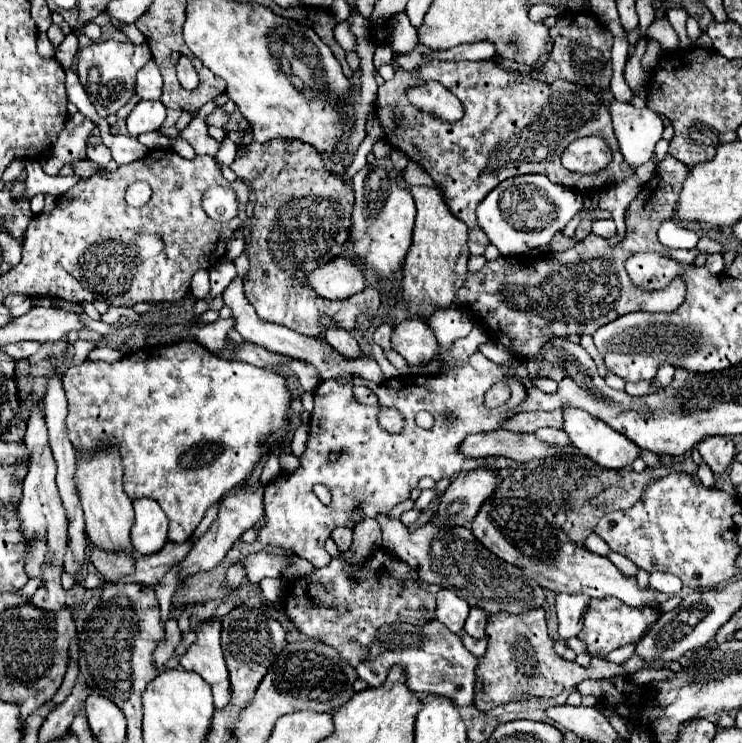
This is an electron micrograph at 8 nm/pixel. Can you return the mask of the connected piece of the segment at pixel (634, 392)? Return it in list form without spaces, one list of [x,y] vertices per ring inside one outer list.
[[[641,380],[636,383],[626,383],[625,391],[631,396],[643,396],[648,394],[652,383]]]

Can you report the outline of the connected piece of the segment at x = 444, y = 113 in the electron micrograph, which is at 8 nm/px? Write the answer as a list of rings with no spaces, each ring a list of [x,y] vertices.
[[[425,82],[421,86],[411,86],[407,90],[409,102],[443,122],[455,122],[463,116],[463,106],[459,100],[439,82]]]

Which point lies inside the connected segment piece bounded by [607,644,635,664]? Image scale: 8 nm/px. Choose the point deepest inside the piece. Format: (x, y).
(621, 656)

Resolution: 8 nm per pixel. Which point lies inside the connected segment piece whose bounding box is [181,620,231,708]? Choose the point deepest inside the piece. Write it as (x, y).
(205, 656)

